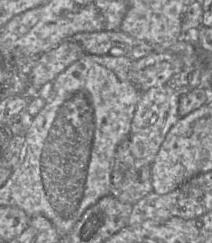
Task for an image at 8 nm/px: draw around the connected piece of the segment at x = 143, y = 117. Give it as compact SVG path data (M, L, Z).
M167 84L155 86L141 94L136 105L130 128L130 150L136 162L151 166L170 128L180 118L178 104L180 95Z

